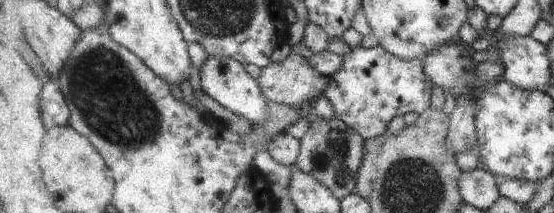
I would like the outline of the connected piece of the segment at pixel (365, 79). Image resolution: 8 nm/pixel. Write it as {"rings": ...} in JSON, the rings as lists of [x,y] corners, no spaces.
{"rings":[[[380,44],[375,48],[358,46],[343,56],[342,69],[331,75],[323,95],[329,100],[335,117],[351,127],[365,141],[386,133],[392,119],[430,109],[432,89],[422,60],[406,61],[386,51]]]}

